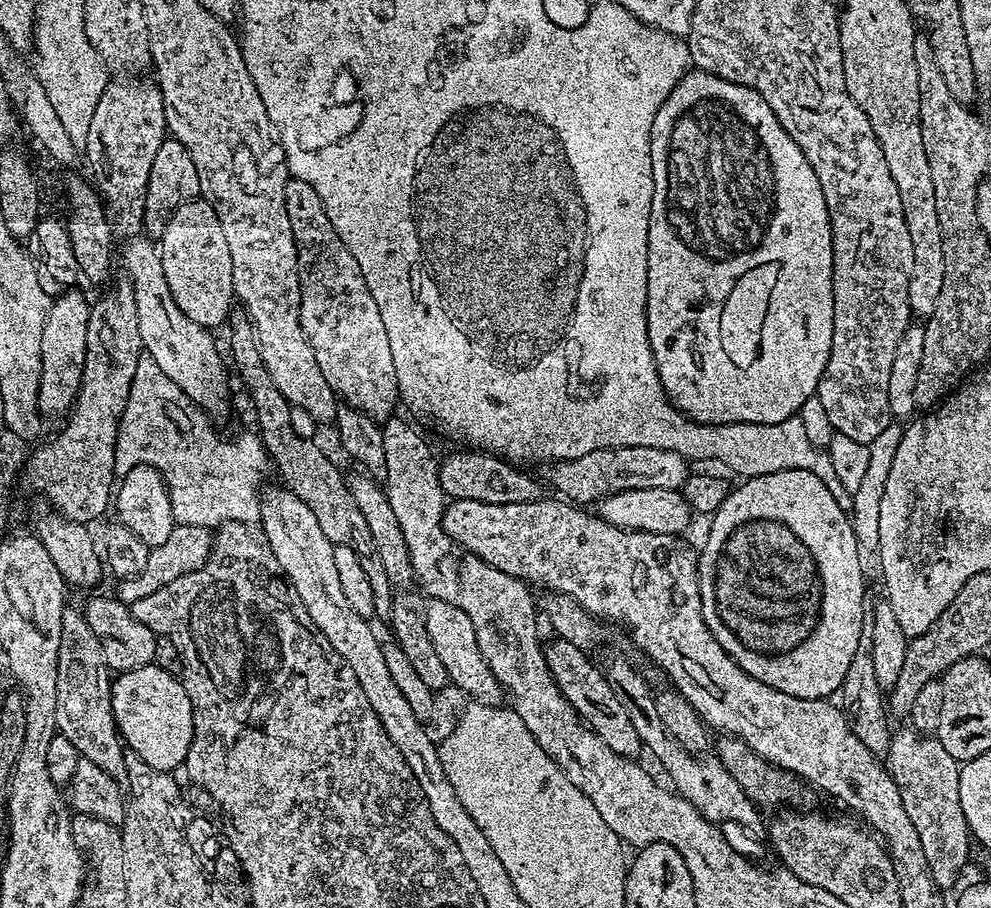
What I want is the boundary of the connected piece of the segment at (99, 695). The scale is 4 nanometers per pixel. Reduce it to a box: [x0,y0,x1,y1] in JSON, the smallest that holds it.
[56,606,128,781]

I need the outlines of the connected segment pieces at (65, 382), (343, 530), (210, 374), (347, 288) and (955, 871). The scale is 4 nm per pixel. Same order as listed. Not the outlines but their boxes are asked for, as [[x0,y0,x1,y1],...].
[[36,290,90,413],[230,310,394,614],[123,234,229,414],[286,178,398,422],[886,727,970,890]]

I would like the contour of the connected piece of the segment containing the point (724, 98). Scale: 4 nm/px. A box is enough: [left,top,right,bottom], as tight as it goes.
[646,70,834,424]

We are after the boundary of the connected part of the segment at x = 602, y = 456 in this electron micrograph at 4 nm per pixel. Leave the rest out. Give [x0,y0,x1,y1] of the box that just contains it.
[547,447,690,506]

